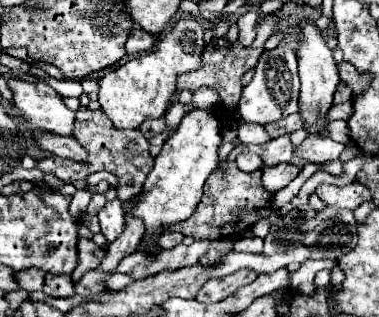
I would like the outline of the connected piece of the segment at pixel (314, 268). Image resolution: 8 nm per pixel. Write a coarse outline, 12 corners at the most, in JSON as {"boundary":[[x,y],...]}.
{"boundary":[[331,259],[305,261],[291,271],[291,289],[303,295],[315,293],[315,273],[332,270]]}

